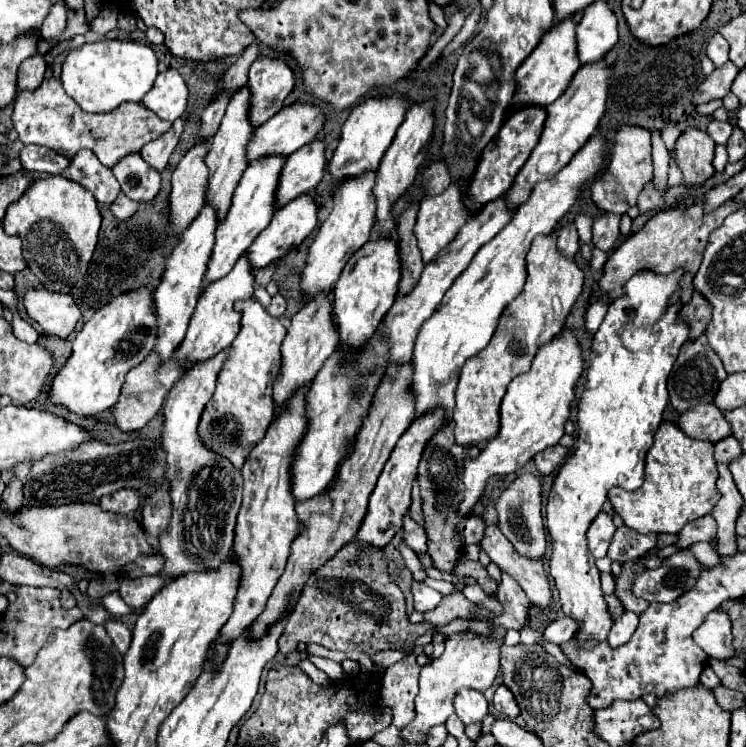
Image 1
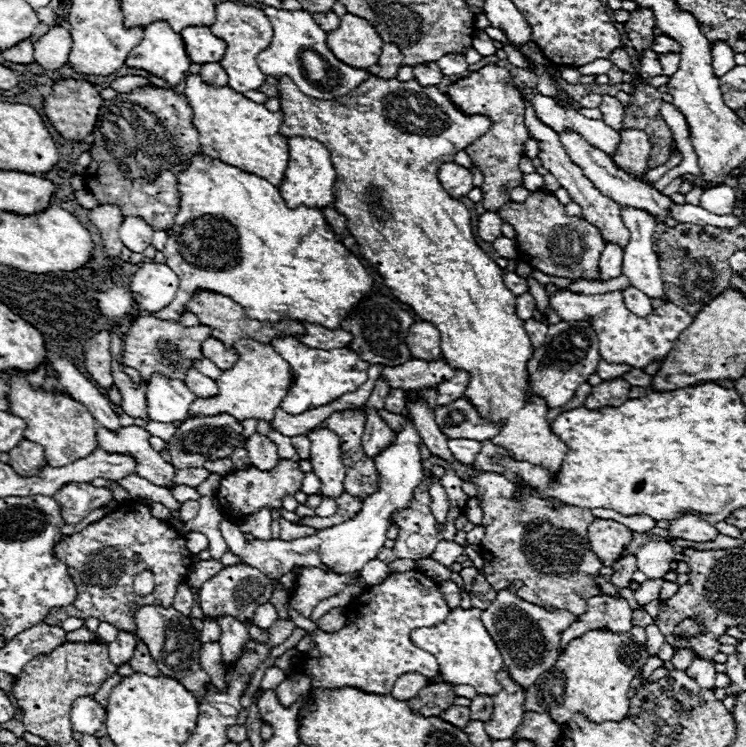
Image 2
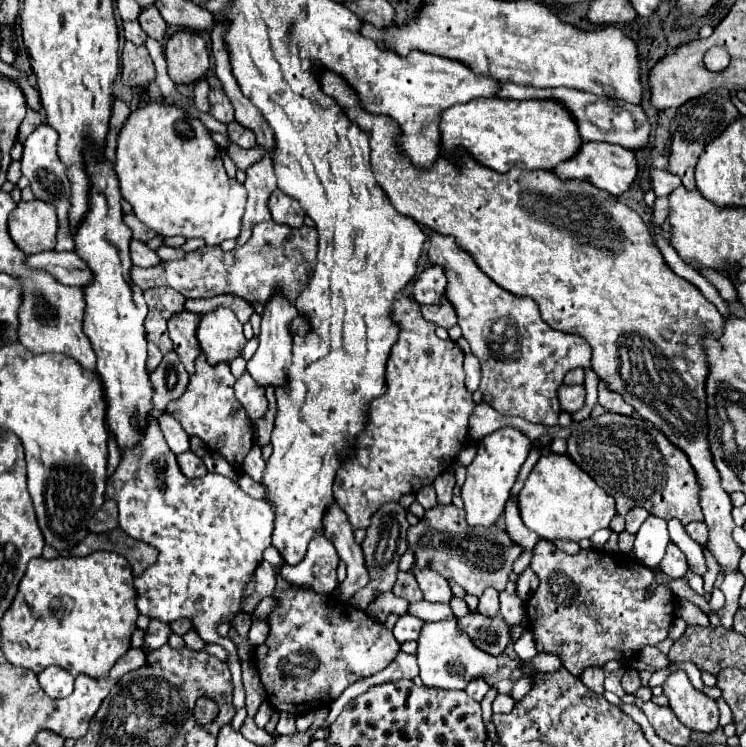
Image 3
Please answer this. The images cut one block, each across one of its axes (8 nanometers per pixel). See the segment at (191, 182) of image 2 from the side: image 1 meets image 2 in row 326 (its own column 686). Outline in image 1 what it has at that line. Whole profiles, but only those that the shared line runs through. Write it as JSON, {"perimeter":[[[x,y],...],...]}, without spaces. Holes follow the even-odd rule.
{"perimeter":[[[640,272],[628,280],[626,294],[616,298],[604,316],[598,332],[594,334],[594,342],[590,348],[590,362],[584,372],[586,386],[580,394],[576,406],[576,426],[578,438],[574,442],[574,450],[568,460],[558,470],[552,490],[548,494],[546,504],[546,530],[552,542],[552,550],[548,552],[548,574],[554,578],[554,586],[558,588],[558,598],[562,602],[564,614],[578,620],[580,630],[576,640],[582,648],[592,648],[596,642],[606,640],[608,628],[612,626],[612,618],[606,612],[606,602],[600,590],[600,572],[594,564],[594,556],[588,550],[586,530],[602,510],[602,504],[608,498],[608,490],[614,486],[636,490],[644,480],[644,456],[654,442],[654,434],[662,422],[662,412],[668,404],[666,380],[680,346],[688,340],[688,326],[680,320],[680,308],[668,306],[668,296],[676,292],[676,284],[680,280],[680,272],[668,276],[656,276],[652,272]]]}

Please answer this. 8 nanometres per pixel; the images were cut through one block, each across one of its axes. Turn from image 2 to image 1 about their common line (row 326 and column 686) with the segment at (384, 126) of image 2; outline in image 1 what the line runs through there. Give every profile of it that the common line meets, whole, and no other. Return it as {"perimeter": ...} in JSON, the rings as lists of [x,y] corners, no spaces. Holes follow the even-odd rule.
{"perimeter":[[[664,422],[646,456],[644,484],[634,492],[612,488],[608,498],[628,528],[640,534],[678,534],[684,524],[710,514],[720,498],[720,492],[716,492],[714,444],[692,440],[674,422]]]}

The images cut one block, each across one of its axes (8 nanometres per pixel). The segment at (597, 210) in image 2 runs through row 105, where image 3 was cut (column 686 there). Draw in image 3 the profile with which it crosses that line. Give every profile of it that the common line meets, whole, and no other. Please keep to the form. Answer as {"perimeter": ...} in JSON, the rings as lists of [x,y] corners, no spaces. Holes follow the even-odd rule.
{"perimeter":[[[690,522],[690,524],[686,524],[686,532],[690,534],[692,540],[696,540],[702,546],[708,542],[708,528],[706,528],[704,522]]]}

